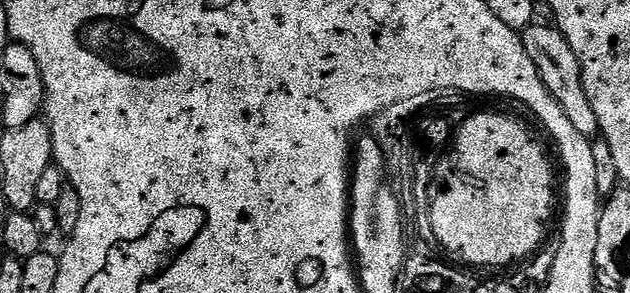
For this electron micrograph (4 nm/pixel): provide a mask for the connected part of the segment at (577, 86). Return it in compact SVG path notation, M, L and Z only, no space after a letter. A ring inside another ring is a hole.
M535 22L521 32L524 49L528 53L528 57L532 57L548 93L560 105L560 109L564 109L564 117L568 117L568 121L572 121L574 128L580 129L582 135L597 136L599 129L596 113L592 113L592 101L588 101L588 93L584 93L580 61L572 49L572 45L568 45L568 41L557 26L547 23Z

